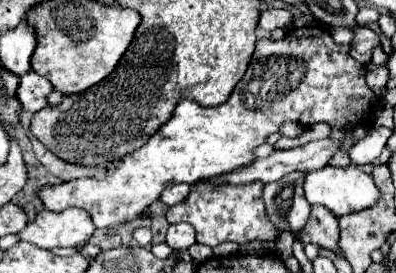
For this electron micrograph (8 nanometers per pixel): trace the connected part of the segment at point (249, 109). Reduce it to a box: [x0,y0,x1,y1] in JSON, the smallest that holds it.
[39,25,377,229]

